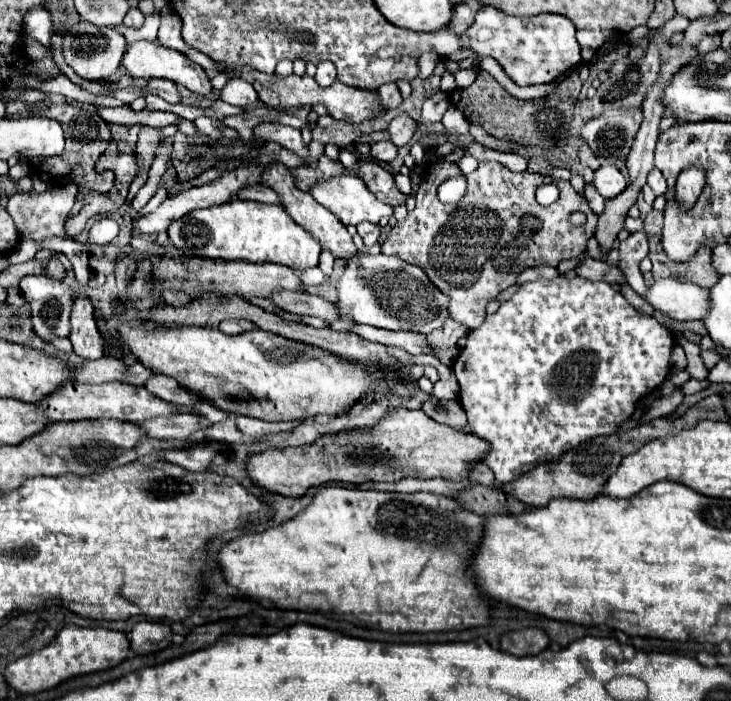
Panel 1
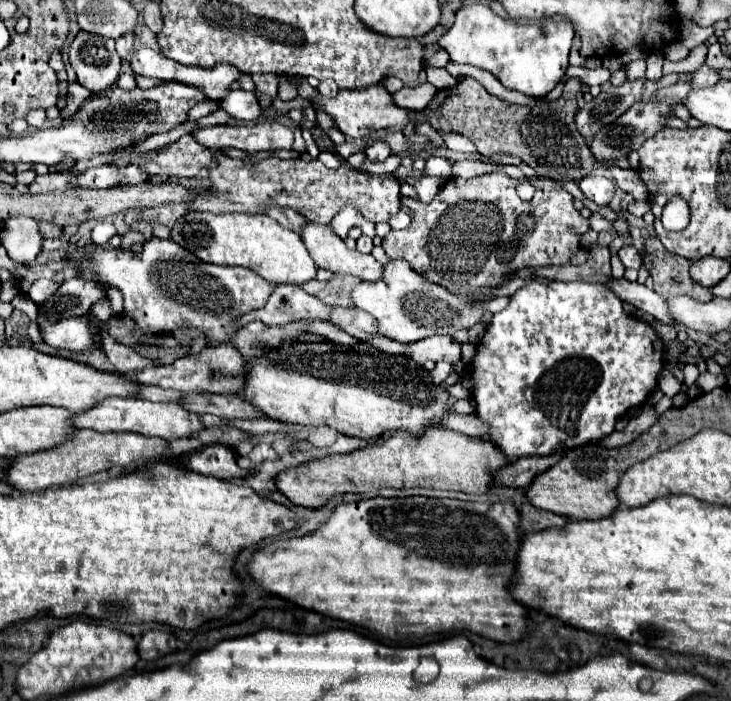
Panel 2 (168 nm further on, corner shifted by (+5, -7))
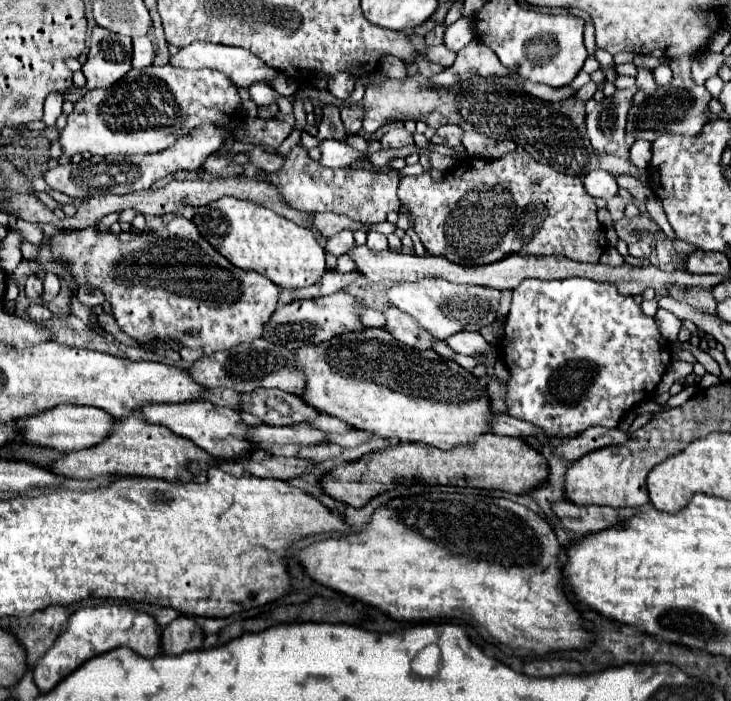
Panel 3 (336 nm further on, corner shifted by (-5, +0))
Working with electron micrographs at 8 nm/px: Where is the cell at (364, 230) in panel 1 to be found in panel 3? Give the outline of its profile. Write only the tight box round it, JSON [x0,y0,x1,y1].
[367,232,389,252]

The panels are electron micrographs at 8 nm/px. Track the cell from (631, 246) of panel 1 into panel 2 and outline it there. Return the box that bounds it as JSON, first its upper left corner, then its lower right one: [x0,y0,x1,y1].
[619,247,641,269]

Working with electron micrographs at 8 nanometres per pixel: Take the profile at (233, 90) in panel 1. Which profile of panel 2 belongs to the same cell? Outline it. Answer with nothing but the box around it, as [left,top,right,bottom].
[221,89,261,121]

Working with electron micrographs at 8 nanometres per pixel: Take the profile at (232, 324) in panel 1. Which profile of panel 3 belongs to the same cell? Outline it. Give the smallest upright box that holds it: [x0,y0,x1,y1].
[263,292,363,350]

